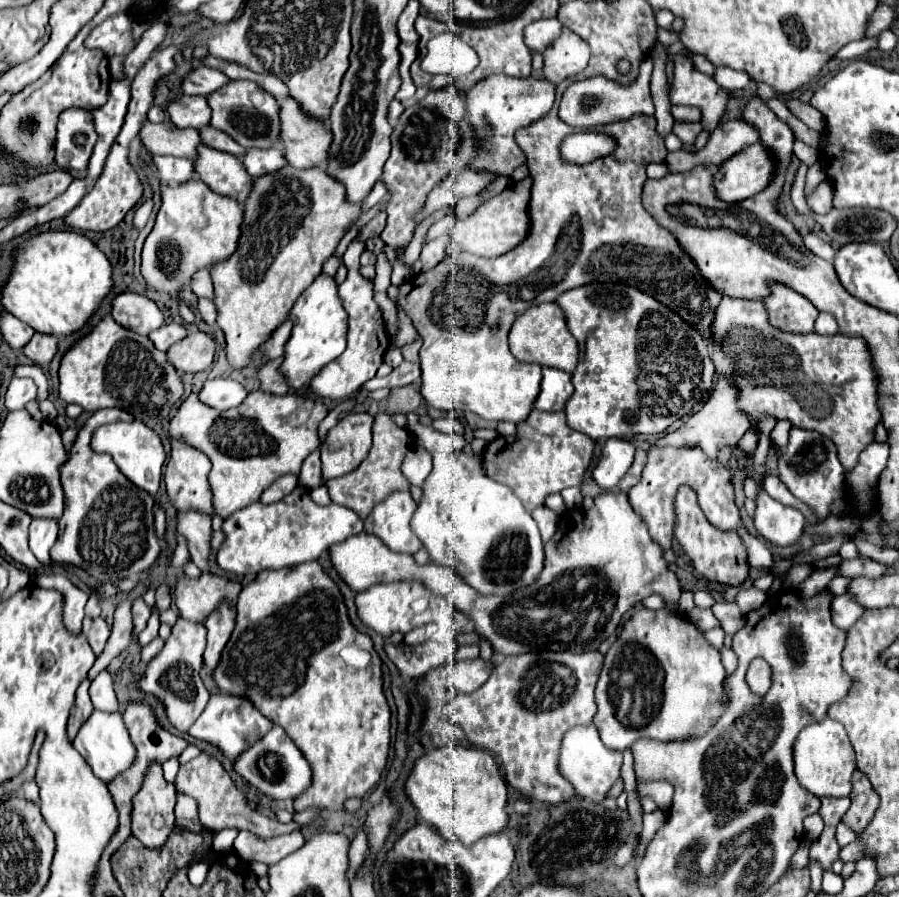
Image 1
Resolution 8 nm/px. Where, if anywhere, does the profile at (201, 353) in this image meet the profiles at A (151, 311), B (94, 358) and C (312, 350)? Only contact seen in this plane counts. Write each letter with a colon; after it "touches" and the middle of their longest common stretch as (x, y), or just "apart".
A: apart
B: touches (171, 365)
C: apart

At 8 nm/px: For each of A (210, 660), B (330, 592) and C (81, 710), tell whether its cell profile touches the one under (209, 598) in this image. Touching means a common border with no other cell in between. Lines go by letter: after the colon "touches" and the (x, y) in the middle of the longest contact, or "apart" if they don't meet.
A: touches (217, 608)
B: touches (238, 596)
C: apart

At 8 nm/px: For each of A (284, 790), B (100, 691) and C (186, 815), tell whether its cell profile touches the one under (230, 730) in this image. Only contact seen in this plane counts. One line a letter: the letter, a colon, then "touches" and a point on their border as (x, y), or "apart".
A: touches (253, 744)
B: apart
C: apart

